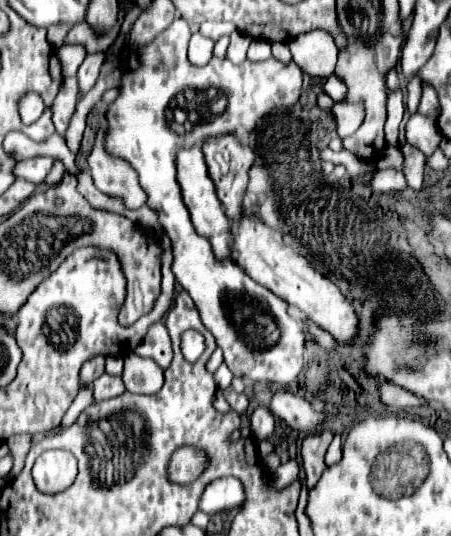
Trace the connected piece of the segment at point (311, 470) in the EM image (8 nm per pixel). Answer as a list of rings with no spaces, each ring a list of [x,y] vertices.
[[[323,430],[317,436],[309,436],[309,438],[303,440],[301,454],[303,454],[303,470],[305,470],[305,476],[307,476],[307,488],[309,490],[317,484],[319,476],[325,470],[323,456],[325,456],[331,440],[333,440],[333,434],[329,430]]]

